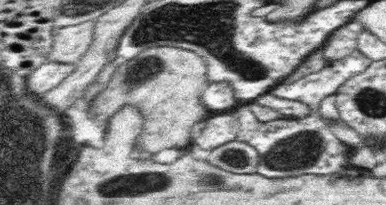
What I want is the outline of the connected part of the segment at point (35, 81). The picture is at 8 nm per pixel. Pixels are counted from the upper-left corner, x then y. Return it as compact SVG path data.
M49 61L34 70L27 78L29 90L37 96L55 90L75 69L77 64Z

